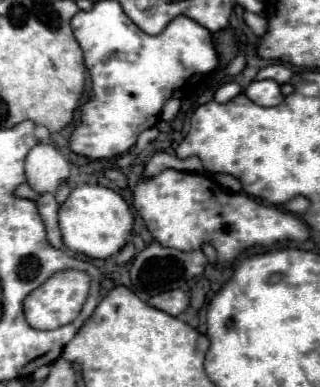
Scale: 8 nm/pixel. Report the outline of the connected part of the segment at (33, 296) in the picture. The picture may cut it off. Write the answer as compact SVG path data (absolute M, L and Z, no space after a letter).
M67 268L67 270L59 270L51 274L39 288L31 290L23 300L23 314L25 314L27 324L35 330L53 330L53 328L71 324L81 312L89 286L91 286L91 276L81 270Z

